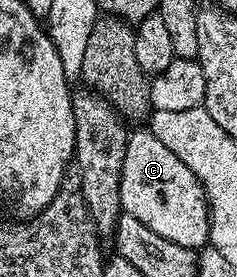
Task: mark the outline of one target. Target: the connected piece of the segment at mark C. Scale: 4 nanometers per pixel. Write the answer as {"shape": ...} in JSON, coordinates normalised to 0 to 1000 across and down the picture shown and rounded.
{"shape":[[[599,458],[532,498],[523,603],[506,617],[511,765],[591,791],[624,834],[658,834],[692,863],[781,899],[848,903],[886,866],[886,747],[878,697],[810,614],[629,462]]]}

